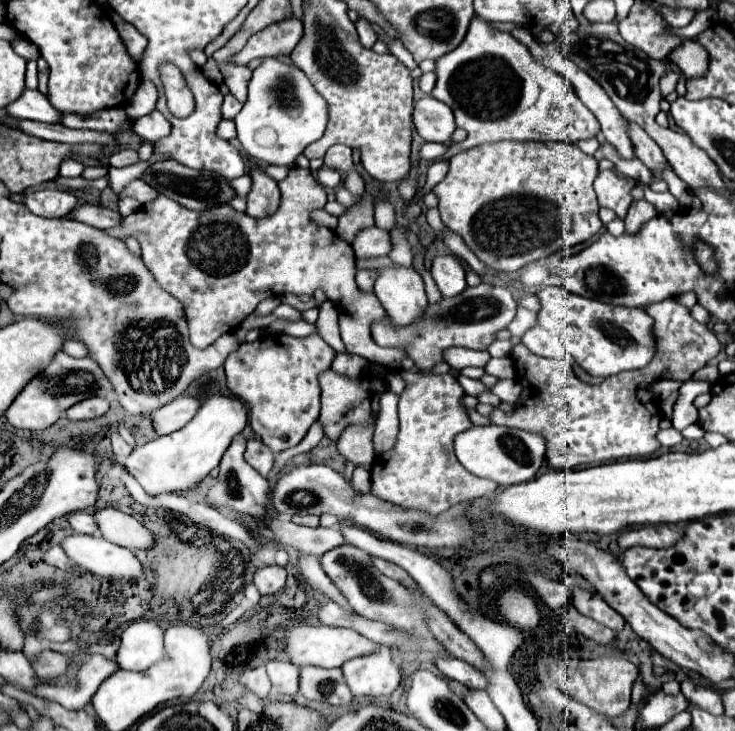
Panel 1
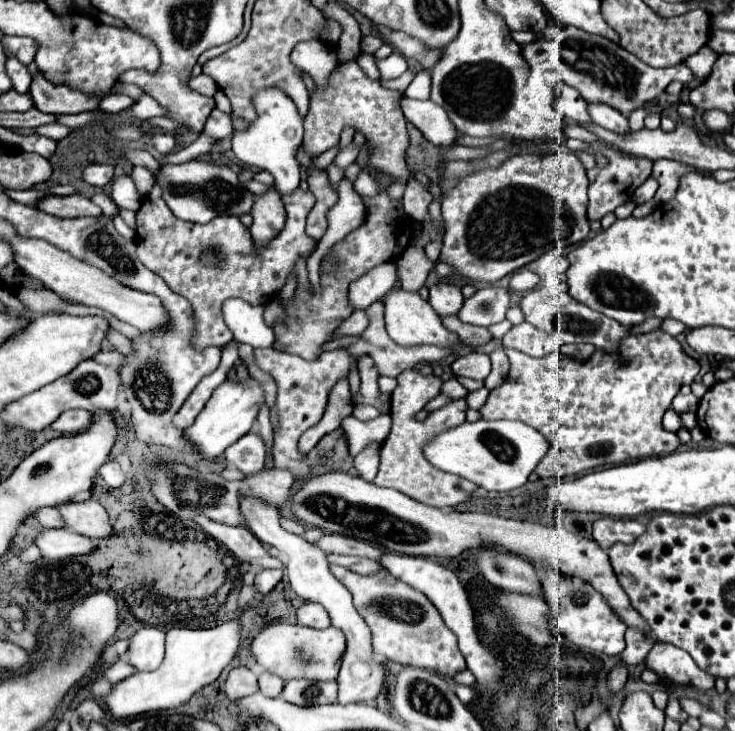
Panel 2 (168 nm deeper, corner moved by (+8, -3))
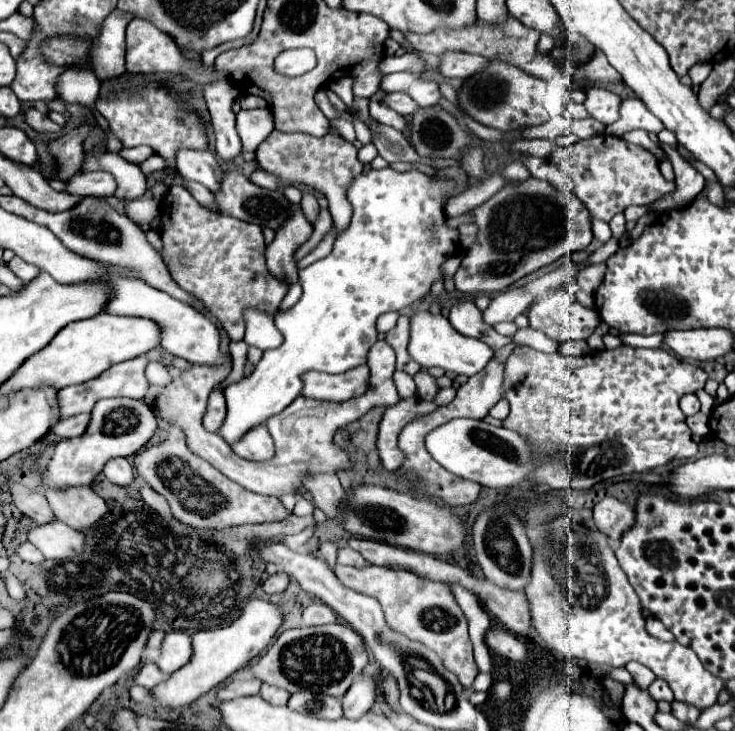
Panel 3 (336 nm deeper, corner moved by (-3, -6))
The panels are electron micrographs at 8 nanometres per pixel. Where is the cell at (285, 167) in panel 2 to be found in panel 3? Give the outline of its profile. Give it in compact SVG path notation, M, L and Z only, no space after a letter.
M303 191L301 209L303 209L303 213L305 213L305 217L307 217L309 221L315 221L315 213L319 211L319 203L317 203L315 195L311 195L309 191Z

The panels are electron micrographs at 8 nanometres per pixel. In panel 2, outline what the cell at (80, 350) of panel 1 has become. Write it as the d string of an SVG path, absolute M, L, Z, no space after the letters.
M100 352L100 356L98 354L94 356L94 360L112 368L120 368L126 362L126 358L120 352Z

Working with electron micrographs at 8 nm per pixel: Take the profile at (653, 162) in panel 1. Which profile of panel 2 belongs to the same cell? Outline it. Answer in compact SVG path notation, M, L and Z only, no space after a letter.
M588 102L588 114L590 114L590 118L592 118L598 126L602 126L602 128L606 128L606 130L612 130L612 132L630 132L626 116L624 116L620 110L608 106L608 104Z

